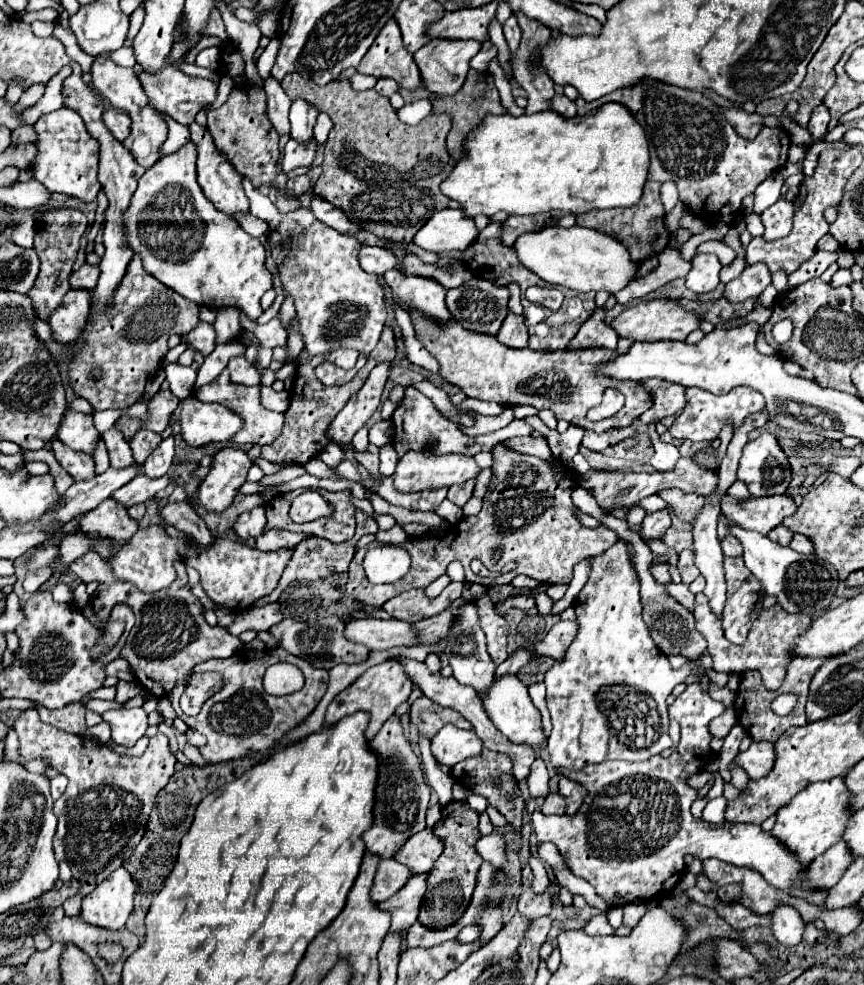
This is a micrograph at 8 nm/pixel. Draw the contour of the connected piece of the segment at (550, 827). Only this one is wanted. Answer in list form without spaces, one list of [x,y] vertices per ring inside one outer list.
[[[697,677],[669,707],[669,717],[679,721],[681,725],[681,741],[669,757],[651,757],[647,761],[637,761],[637,763],[605,761],[601,765],[587,765],[581,771],[555,769],[557,775],[565,775],[571,781],[577,781],[579,785],[583,785],[587,789],[587,797],[581,809],[573,817],[569,815],[545,816],[535,811],[531,816],[531,822],[533,822],[537,841],[555,843],[559,853],[567,859],[569,871],[577,877],[583,877],[587,883],[591,883],[597,889],[597,893],[609,901],[611,907],[625,905],[637,899],[649,901],[649,899],[671,893],[683,877],[683,871],[685,871],[683,857],[687,853],[691,853],[697,859],[719,859],[729,865],[751,867],[759,871],[765,877],[765,881],[771,883],[773,887],[789,889],[795,897],[803,897],[809,903],[823,907],[827,891],[801,891],[805,869],[801,869],[799,859],[789,849],[785,849],[771,833],[761,831],[759,825],[743,825],[743,823],[711,825],[691,815],[689,809],[691,809],[691,803],[697,799],[697,791],[687,785],[687,777],[693,773],[701,773],[707,765],[707,759],[709,761],[713,759],[713,753],[709,749],[709,741],[711,741],[709,721],[721,715],[723,711],[725,711],[723,703],[713,701]]]

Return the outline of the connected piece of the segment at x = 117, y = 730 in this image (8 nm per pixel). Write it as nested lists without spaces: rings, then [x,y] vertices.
[[[143,709],[105,711],[103,721],[109,723],[113,741],[123,747],[133,747],[147,731],[147,713]]]

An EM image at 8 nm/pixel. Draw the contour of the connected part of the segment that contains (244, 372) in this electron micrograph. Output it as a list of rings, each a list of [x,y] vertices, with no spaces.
[[[245,355],[233,357],[227,365],[229,373],[231,373],[231,381],[233,383],[243,383],[243,385],[259,385],[261,377],[257,373],[257,369],[245,359]]]

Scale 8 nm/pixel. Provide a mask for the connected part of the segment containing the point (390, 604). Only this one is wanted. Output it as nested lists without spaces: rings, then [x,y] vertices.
[[[449,583],[445,591],[433,599],[427,597],[423,589],[411,589],[407,593],[401,593],[389,599],[383,605],[383,609],[395,619],[415,623],[415,621],[421,621],[425,617],[433,617],[445,611],[451,605],[451,601],[455,601],[457,597],[461,597],[461,583]]]

